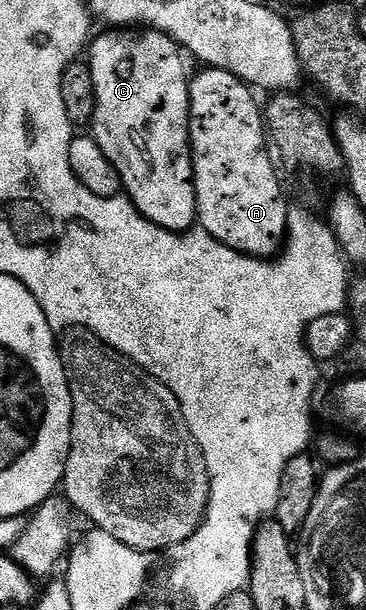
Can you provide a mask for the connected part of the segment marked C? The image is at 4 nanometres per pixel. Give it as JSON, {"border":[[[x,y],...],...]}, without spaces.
{"border":[[[151,30],[107,32],[107,36],[95,35],[88,48],[88,63],[94,87],[93,138],[100,150],[104,150],[108,162],[112,162],[118,171],[122,192],[130,197],[139,215],[168,232],[191,231],[198,218],[198,207],[190,150],[190,85],[186,68],[182,65],[183,53],[164,33]]]}

